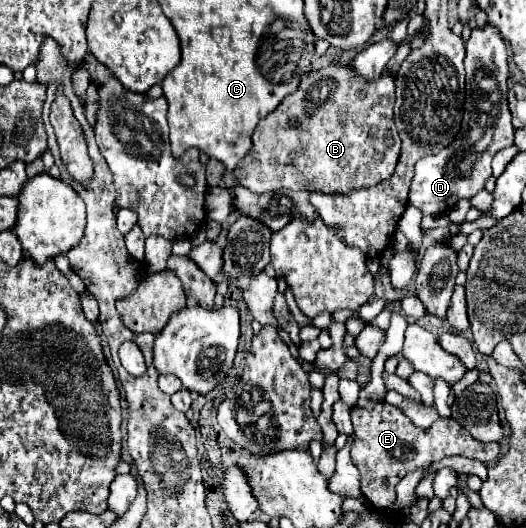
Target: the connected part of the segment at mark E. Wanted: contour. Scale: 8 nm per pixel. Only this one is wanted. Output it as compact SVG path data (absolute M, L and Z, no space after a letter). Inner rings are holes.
M378 402L372 412L356 408L352 412L356 442L350 450L350 458L354 466L360 470L360 490L366 496L370 508L374 510L390 510L396 502L394 486L412 470L420 466L430 466L446 456L468 456L476 458L484 464L490 464L498 458L500 446L498 444L482 444L474 440L470 434L462 434L462 426L456 420L436 420L430 430L416 428L398 408L390 406L388 402ZM388 478L388 486L382 486L382 480Z

